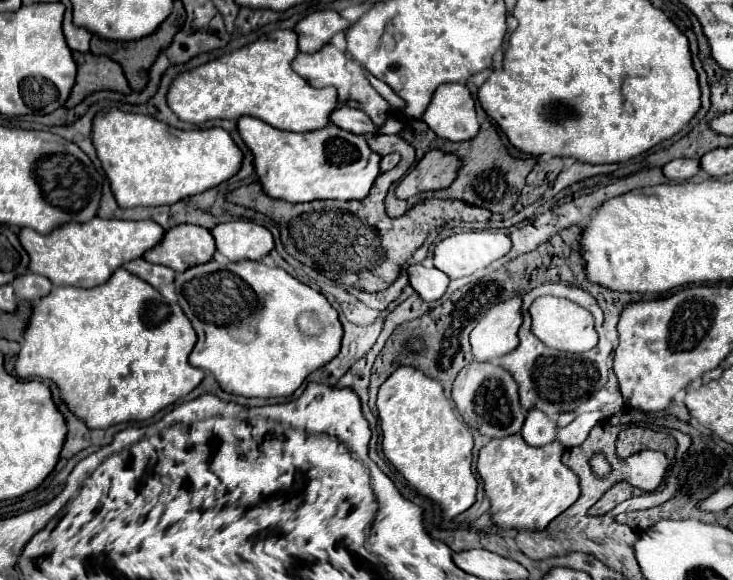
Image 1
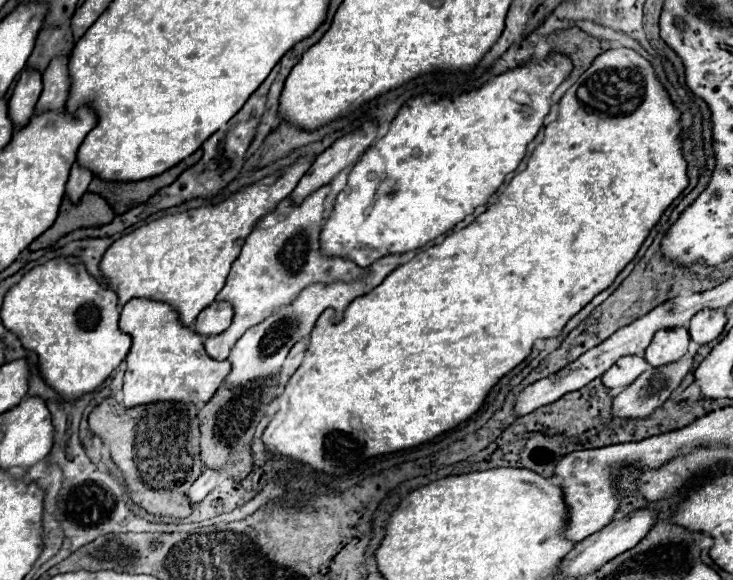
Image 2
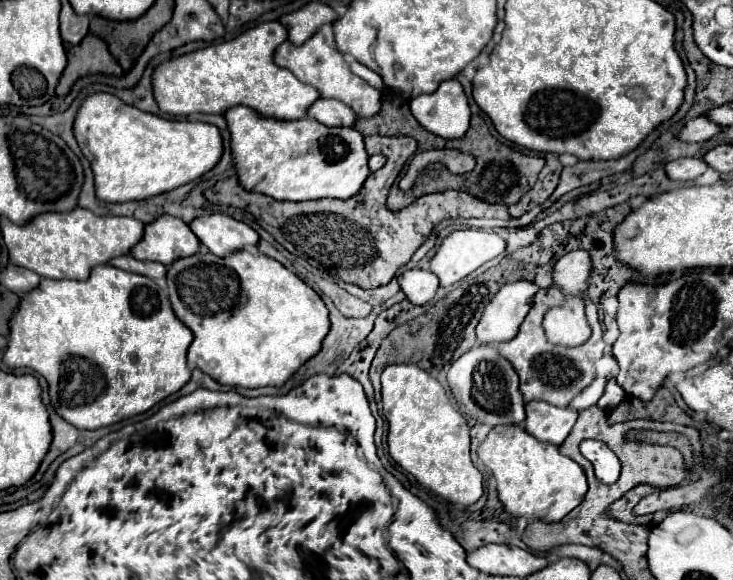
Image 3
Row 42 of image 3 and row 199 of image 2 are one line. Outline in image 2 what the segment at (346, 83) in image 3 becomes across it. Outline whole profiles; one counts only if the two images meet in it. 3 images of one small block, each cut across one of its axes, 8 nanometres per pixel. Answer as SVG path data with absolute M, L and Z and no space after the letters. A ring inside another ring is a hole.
M352 166L345 169L329 184L306 196L300 204L294 204L290 196L284 198L274 212L266 214L256 222L254 230L248 234L248 238L242 244L240 256L232 264L232 270L226 278L226 286L218 294L218 300L230 302L234 306L232 324L216 336L204 336L206 352L212 358L226 360L232 346L250 326L262 322L274 308L292 302L292 298L300 290L304 290L304 286L316 282L330 282L330 280L350 282L360 278L362 274L360 266L340 256L324 256L320 248L320 232L326 224L325 206L329 206L327 203L333 206L336 196L346 187L351 168Z

